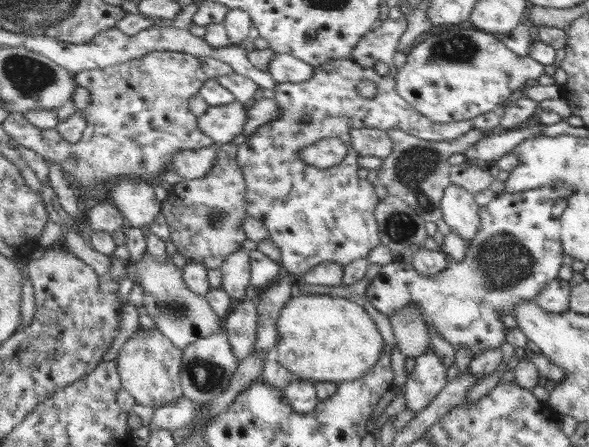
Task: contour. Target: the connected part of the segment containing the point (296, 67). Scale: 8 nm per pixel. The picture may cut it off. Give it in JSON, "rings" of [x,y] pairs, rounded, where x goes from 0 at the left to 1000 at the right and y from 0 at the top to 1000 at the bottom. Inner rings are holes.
{"rings":[[[469,119],[458,136],[455,161],[472,186],[514,186],[533,172],[537,148],[511,130],[484,119]]]}

